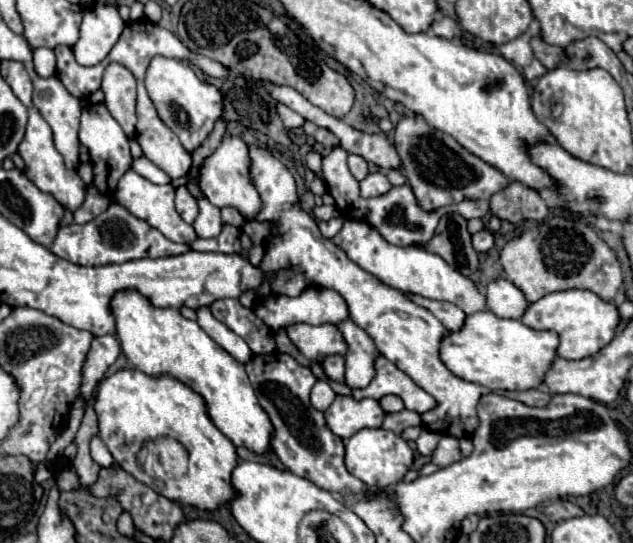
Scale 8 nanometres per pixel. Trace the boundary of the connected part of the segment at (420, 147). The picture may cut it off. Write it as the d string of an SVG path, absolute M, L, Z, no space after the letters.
M402 116L394 128L394 146L402 158L404 174L414 188L414 194L424 210L436 210L446 204L456 204L466 198L488 200L492 194L508 186L508 178L482 162L478 156L464 150L452 136L432 128L422 116Z

